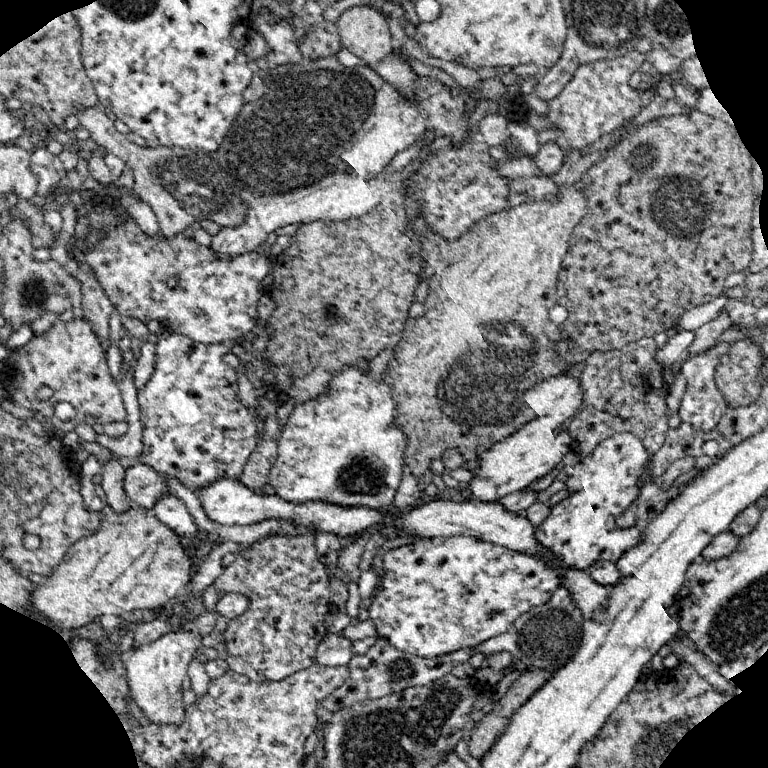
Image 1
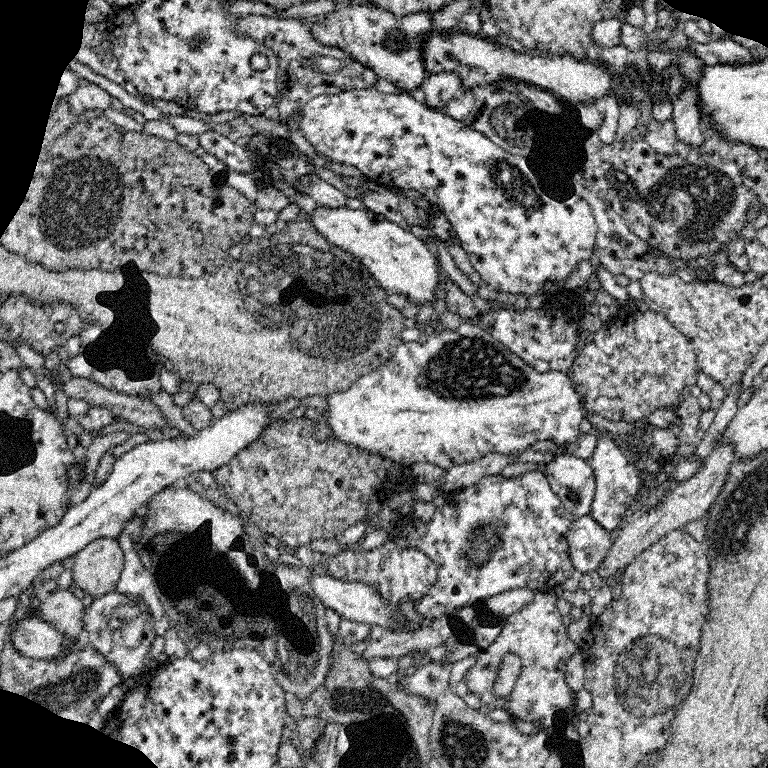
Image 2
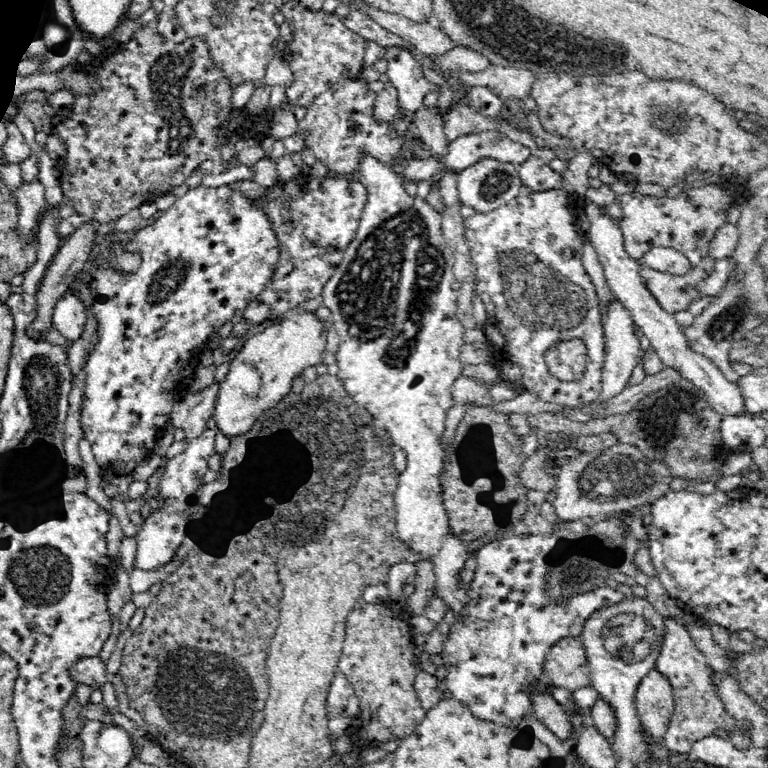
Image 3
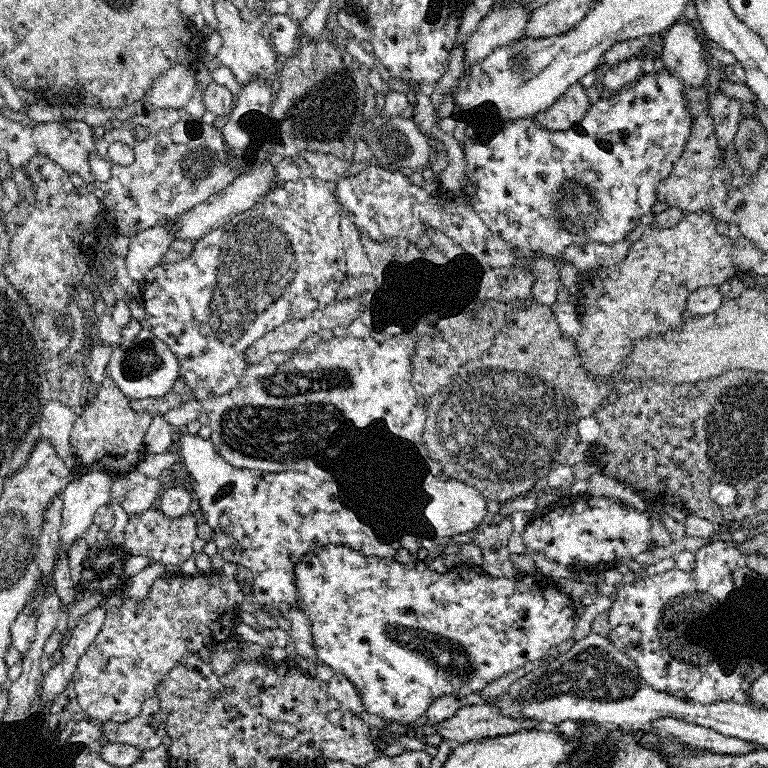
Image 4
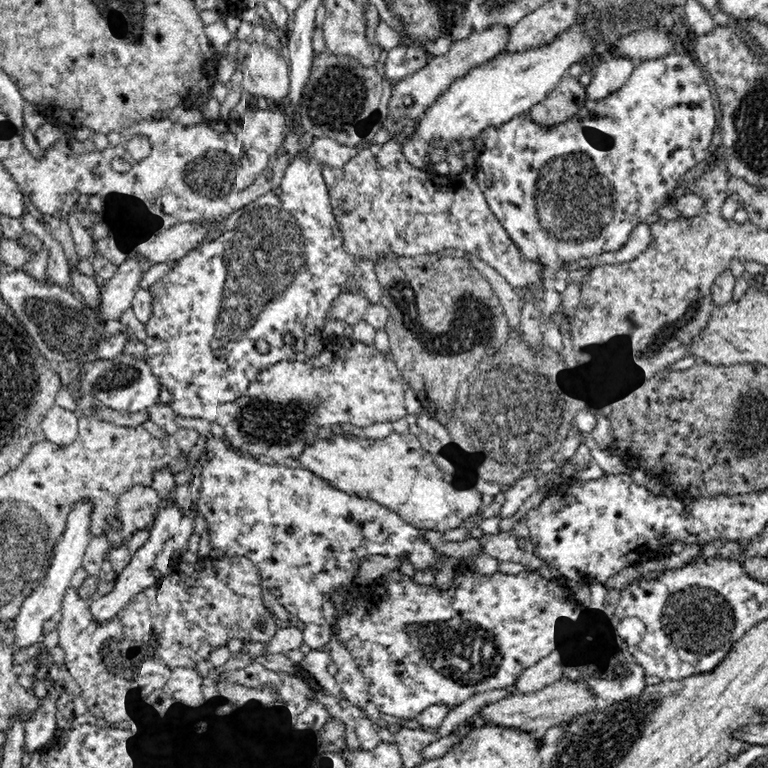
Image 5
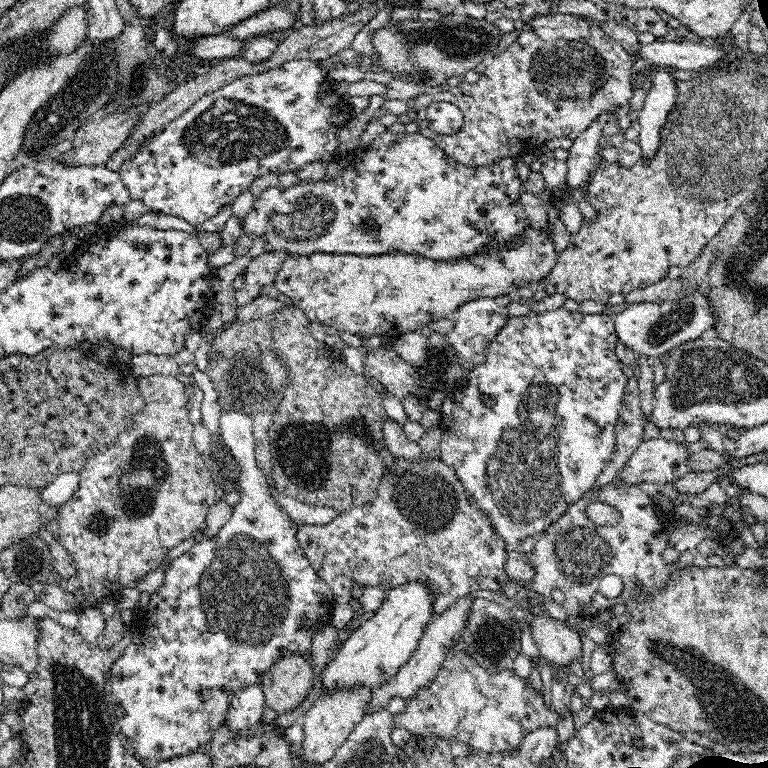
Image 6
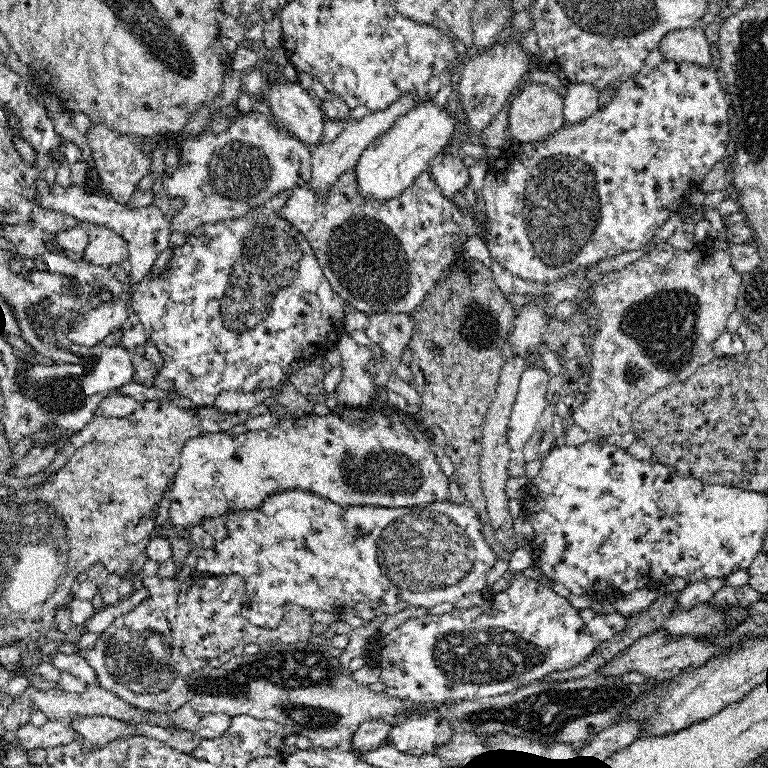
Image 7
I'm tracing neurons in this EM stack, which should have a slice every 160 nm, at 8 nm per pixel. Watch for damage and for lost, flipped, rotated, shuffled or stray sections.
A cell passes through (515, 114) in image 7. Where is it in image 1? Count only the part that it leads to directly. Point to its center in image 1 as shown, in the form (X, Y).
(364, 31)

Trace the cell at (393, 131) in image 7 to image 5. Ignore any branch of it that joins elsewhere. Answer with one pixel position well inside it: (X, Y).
(495, 94)

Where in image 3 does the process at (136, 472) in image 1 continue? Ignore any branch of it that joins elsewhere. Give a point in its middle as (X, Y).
(536, 176)

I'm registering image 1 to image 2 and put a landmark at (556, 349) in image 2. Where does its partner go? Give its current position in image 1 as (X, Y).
(336, 561)

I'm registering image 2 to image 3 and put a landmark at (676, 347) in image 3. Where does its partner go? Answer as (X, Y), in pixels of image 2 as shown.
(416, 676)

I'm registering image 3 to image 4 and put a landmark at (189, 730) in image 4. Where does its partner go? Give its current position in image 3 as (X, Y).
(142, 69)

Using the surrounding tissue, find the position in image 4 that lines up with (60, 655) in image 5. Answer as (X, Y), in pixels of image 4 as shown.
(62, 646)

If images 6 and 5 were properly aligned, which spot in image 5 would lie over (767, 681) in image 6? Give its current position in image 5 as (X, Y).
(78, 16)

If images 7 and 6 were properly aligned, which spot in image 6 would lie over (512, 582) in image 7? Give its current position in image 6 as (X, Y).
(207, 211)

